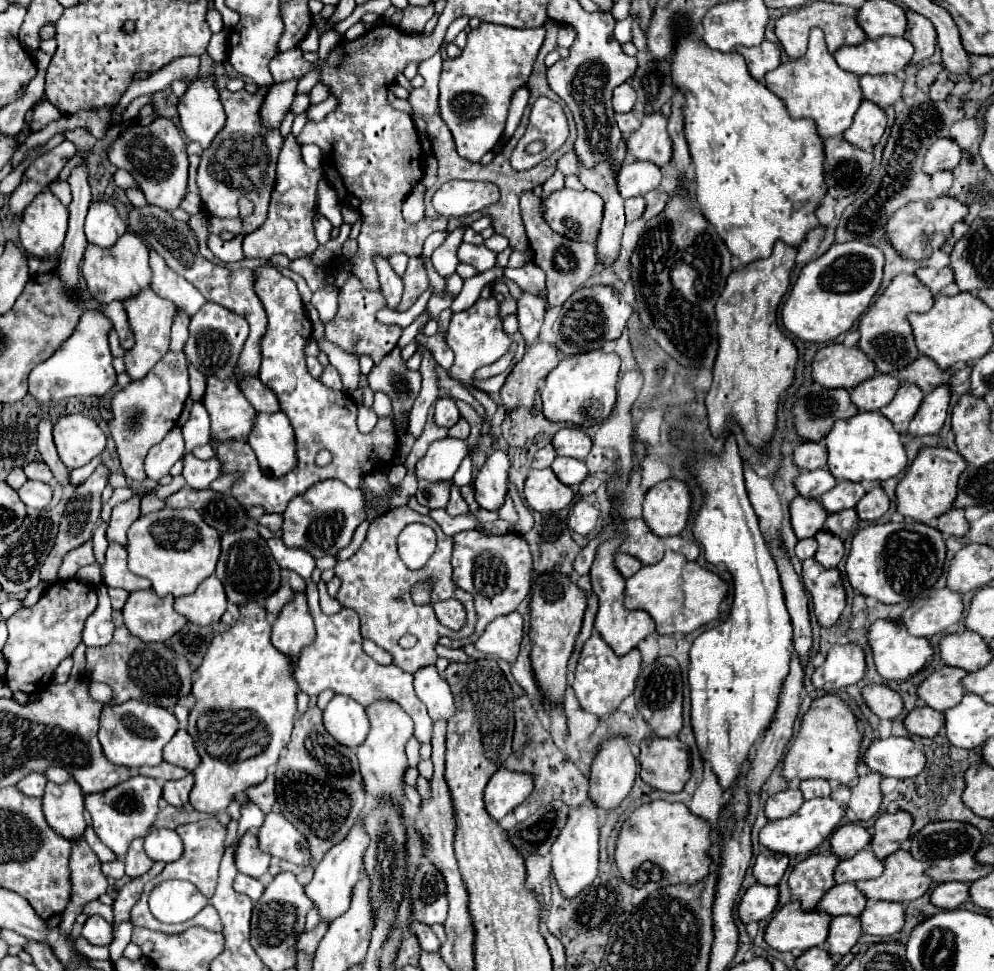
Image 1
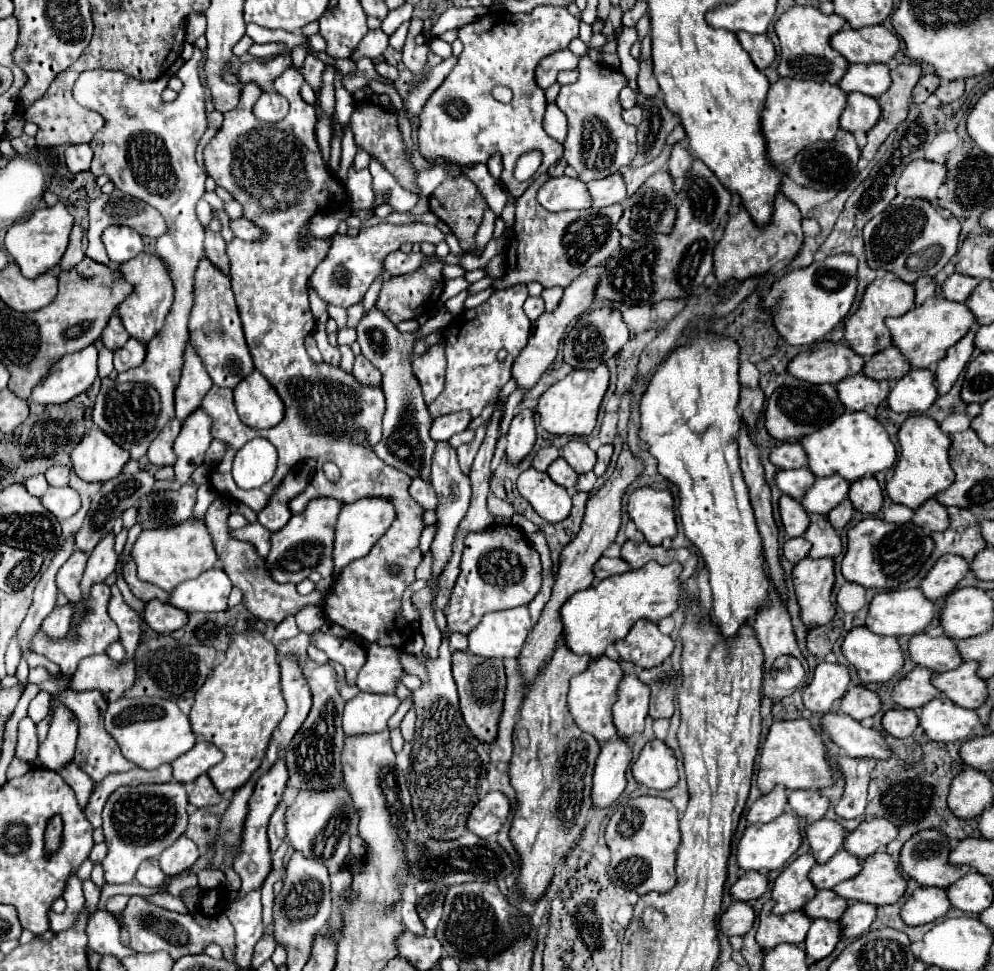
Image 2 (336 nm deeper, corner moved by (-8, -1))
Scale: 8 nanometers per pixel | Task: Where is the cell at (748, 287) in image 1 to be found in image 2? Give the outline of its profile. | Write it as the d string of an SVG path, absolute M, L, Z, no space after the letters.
M782 193L776 195L772 219L764 227L756 225L750 213L744 207L740 207L740 213L730 215L724 235L714 247L714 273L718 283L724 283L728 279L744 281L748 277L768 273L782 259L794 259L804 241L800 221L802 221L800 209Z

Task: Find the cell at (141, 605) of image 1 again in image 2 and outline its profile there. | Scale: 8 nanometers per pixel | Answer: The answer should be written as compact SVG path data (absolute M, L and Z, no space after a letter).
M152 599L146 603L144 621L148 623L148 627L152 631L162 635L162 633L172 633L172 631L184 627L188 623L188 613L178 607L172 607L170 603Z

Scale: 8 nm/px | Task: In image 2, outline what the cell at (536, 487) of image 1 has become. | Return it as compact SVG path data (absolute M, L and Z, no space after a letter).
M526 469L516 479L520 495L534 507L534 511L548 523L564 521L570 515L572 499L568 491L556 485L548 473L538 473L536 469Z

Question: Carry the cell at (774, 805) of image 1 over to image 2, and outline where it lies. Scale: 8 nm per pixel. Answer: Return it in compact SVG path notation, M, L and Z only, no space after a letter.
M774 787L768 795L762 795L746 813L748 825L752 823L770 823L778 815L782 815L784 807L788 803L786 787Z

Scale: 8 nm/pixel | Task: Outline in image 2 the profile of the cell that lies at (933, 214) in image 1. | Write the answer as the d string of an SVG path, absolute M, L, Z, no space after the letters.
M904 199L898 207L886 209L866 223L864 253L870 269L890 271L904 283L914 283L924 275L936 277L936 273L944 269L958 251L958 235L960 223L950 211L924 199Z

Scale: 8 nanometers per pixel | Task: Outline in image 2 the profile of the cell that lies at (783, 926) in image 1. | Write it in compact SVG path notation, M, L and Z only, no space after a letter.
M766 901L758 915L758 933L756 941L764 951L774 949L780 943L802 943L810 927L810 919L802 911L774 915L774 903Z

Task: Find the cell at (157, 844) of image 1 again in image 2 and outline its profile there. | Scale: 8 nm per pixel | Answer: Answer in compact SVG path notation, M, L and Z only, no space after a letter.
M182 835L174 845L170 845L160 855L158 861L160 861L160 867L166 875L178 875L178 873L190 869L198 857L200 857L200 853L198 853L196 843Z

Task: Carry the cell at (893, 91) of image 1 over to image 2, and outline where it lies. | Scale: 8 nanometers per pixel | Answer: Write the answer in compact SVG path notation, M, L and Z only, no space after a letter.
M852 63L838 85L846 93L858 91L858 93L864 93L864 95L878 99L890 87L890 83L892 81L890 81L890 73L888 73L888 65Z

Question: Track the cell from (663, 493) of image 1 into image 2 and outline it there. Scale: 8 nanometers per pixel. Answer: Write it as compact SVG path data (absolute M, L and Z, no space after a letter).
M650 487L636 489L628 497L628 517L650 545L660 545L662 539L676 535L674 499L670 491L654 491Z

